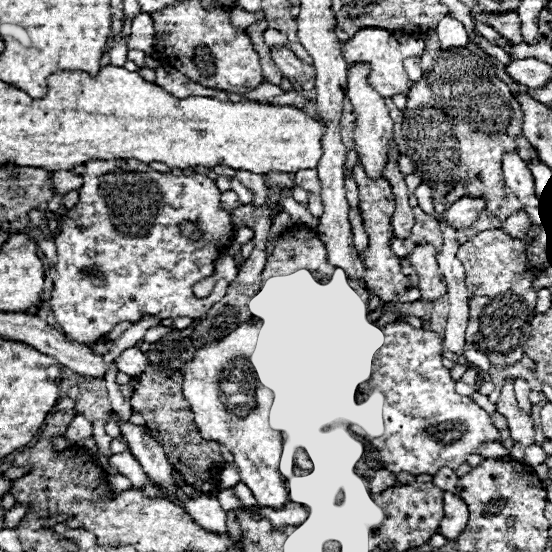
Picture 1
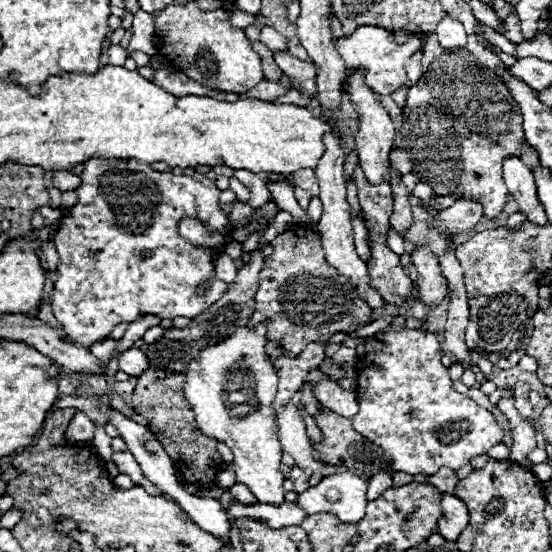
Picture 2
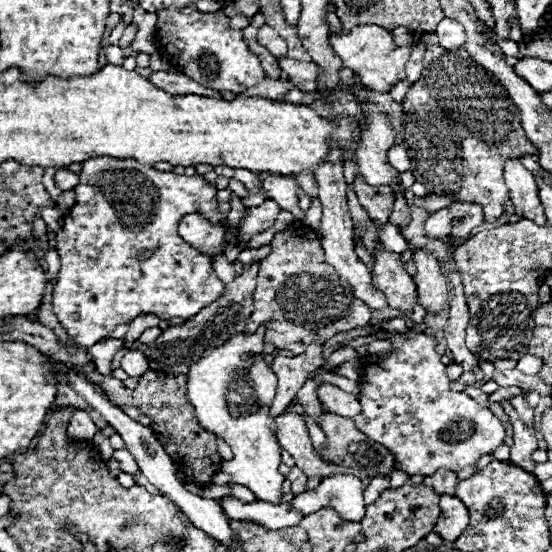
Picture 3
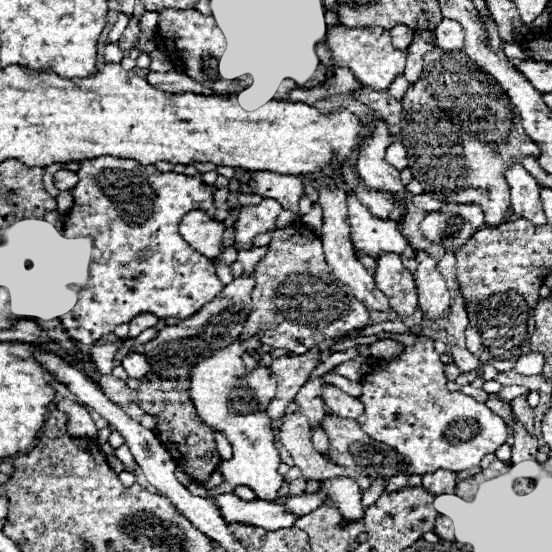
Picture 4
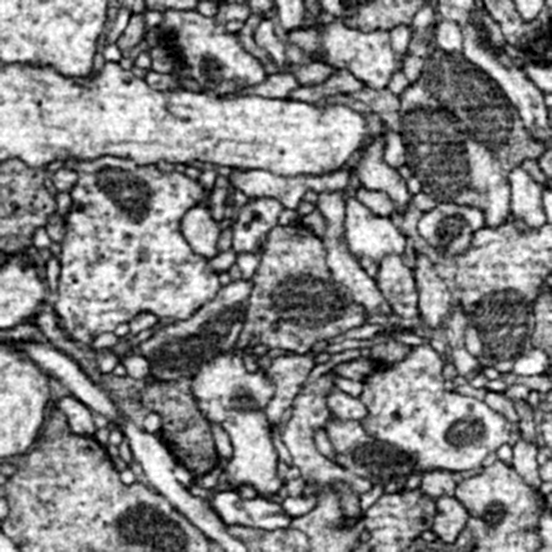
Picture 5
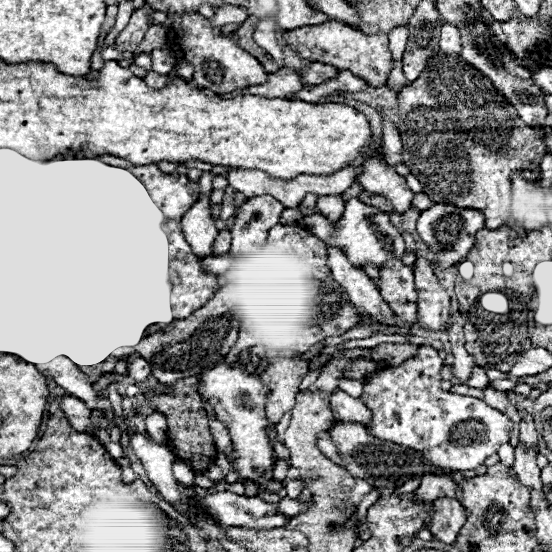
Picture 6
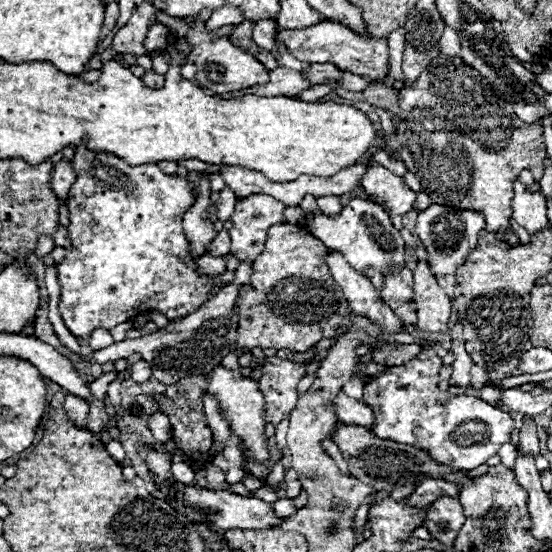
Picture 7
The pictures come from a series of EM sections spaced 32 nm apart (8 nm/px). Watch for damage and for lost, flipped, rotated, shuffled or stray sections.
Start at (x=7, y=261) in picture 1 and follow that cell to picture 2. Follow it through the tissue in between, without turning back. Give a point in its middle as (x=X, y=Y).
(x=15, y=282)

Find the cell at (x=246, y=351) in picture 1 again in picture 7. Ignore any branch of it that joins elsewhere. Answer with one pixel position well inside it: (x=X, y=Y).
(x=243, y=405)

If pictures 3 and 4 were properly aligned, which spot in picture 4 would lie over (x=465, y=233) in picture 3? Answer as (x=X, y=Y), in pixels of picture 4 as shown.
(x=465, y=233)

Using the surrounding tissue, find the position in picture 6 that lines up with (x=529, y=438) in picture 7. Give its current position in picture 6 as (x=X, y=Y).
(x=529, y=438)

